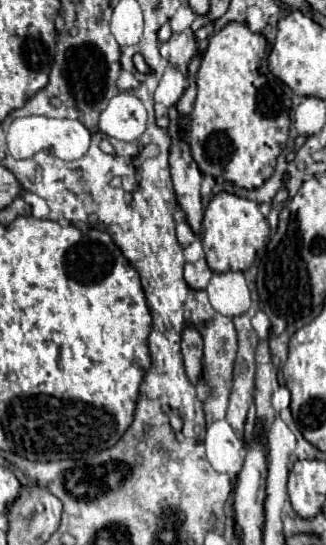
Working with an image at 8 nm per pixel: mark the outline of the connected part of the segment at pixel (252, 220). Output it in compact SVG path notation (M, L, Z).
M218 193L212 197L210 205L204 213L202 223L202 247L208 261L208 267L214 273L226 273L226 271L246 271L260 247L264 247L268 239L270 227L264 215L260 213L258 203L230 195L230 193Z

